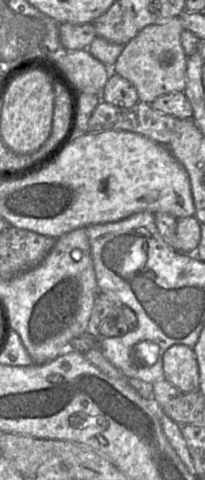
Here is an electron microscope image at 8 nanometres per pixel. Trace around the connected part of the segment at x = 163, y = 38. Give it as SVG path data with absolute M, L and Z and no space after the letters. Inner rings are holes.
M177 16L145 27L124 45L111 70L136 88L140 102L150 104L162 95L184 92L188 58L181 44L181 32L184 30L182 21Z

